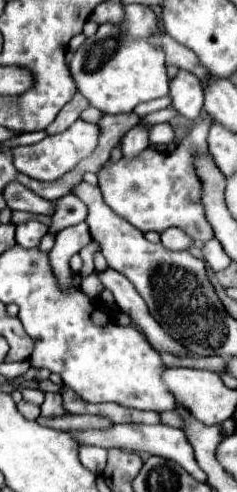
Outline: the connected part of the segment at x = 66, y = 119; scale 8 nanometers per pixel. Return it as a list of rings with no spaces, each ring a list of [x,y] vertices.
[[[79,93],[73,95],[73,99],[59,111],[59,115],[55,117],[55,121],[47,127],[47,133],[53,135],[53,133],[59,133],[59,131],[65,131],[67,125],[71,125],[75,119],[79,119],[79,113],[87,107],[87,99],[81,97]]]

